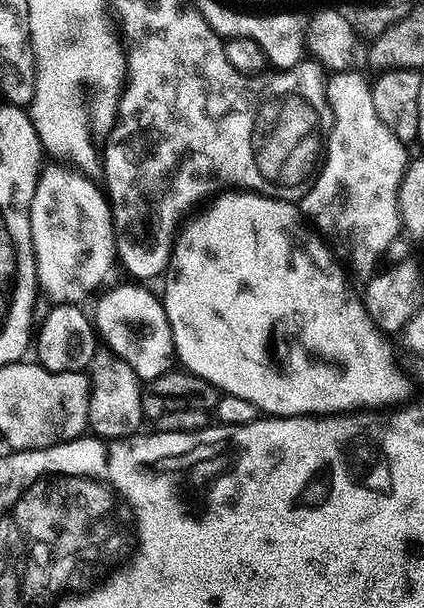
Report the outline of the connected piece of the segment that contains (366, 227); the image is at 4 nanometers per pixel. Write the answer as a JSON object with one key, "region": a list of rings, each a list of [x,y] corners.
{"region":[[[353,68],[342,70],[334,73],[333,78],[328,79],[325,99],[329,102],[333,120],[327,131],[327,145],[323,150],[323,161],[311,185],[302,193],[299,199],[299,209],[302,215],[324,235],[330,247],[337,248],[340,242],[345,245],[345,250],[349,253],[350,263],[348,262],[348,265],[351,270],[351,265],[353,265],[355,273],[369,276],[378,269],[377,261],[380,260],[381,253],[396,240],[397,230],[399,234],[403,226],[399,195],[403,190],[407,146],[393,135],[391,128],[387,128],[383,120],[379,120],[379,112],[375,112],[375,100],[370,79],[356,74],[354,70]]]}

